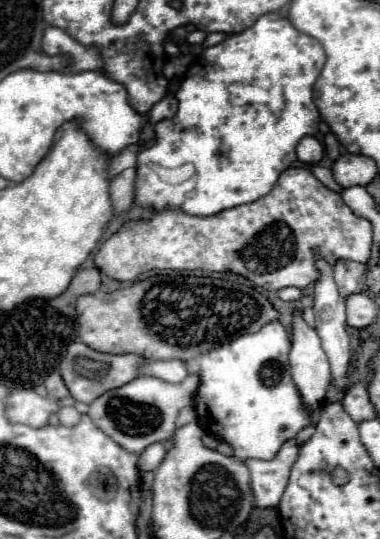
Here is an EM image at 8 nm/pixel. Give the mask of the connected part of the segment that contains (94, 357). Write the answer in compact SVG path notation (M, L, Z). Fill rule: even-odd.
M72 343L60 363L60 375L76 401L92 403L98 395L102 395L114 387L122 387L122 385L134 381L136 377L140 377L140 367L144 363L146 363L146 359L142 355L134 355L134 353L110 355L110 353L94 351L84 343Z

